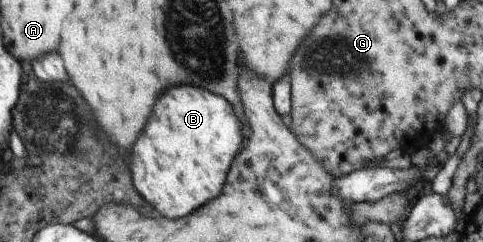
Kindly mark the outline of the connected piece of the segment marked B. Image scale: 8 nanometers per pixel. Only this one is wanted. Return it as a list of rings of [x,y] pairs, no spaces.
[[[177,85],[177,89],[169,89],[169,93],[157,101],[153,121],[149,121],[145,133],[141,133],[141,141],[137,141],[137,149],[133,149],[131,169],[139,193],[145,195],[165,217],[179,219],[219,195],[227,169],[232,165],[231,159],[236,157],[241,143],[241,125],[229,104],[223,97],[193,85]]]

